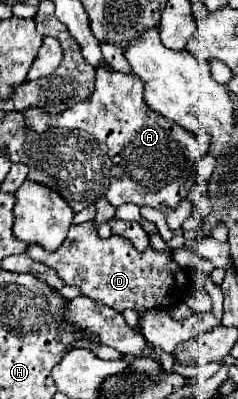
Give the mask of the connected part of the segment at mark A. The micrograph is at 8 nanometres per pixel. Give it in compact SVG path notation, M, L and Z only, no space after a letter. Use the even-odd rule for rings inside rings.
M100 66L96 70L96 90L94 94L82 102L82 104L74 104L70 110L52 116L46 114L40 108L28 108L24 110L26 114L26 124L30 130L36 132L46 132L48 128L78 128L84 132L90 132L92 136L96 136L100 142L104 142L108 146L108 154L112 158L112 180L106 192L106 200L118 208L120 204L126 202L134 202L138 206L150 206L156 210L162 210L164 206L174 210L190 192L190 188L194 186L196 180L196 162L208 152L208 144L210 144L210 136L204 136L204 144L188 130L180 128L178 124L172 124L172 120L152 112L152 108L148 108L148 104L144 104L144 84L140 84L140 78L134 74L122 74L112 70L110 66Z

